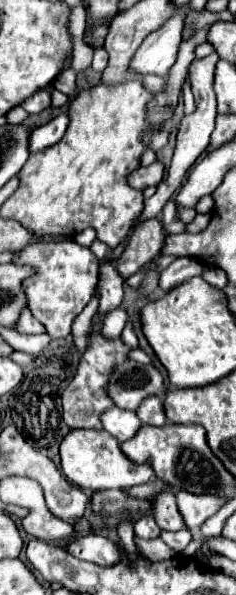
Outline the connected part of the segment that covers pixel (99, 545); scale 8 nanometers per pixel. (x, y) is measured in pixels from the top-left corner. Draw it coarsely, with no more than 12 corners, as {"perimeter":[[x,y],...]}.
{"perimeter":[[101,535],[73,537],[65,547],[83,561],[113,565],[119,547]]}

